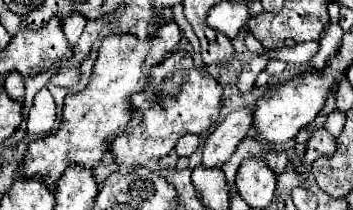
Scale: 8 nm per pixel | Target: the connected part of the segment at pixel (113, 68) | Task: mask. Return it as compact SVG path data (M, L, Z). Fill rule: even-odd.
M174 20L164 22L164 26L160 26L150 40L138 40L130 34L108 36L98 50L98 60L94 64L88 86L76 94L66 96L64 116L58 130L46 138L30 142L30 148L26 150L26 156L16 170L16 178L40 178L46 186L54 186L58 176L68 166L78 164L82 168L94 168L108 152L110 142L116 136L122 136L124 132L140 124L140 116L132 110L130 94L144 90L150 68L166 60L166 56L180 42L180 36L180 28Z

